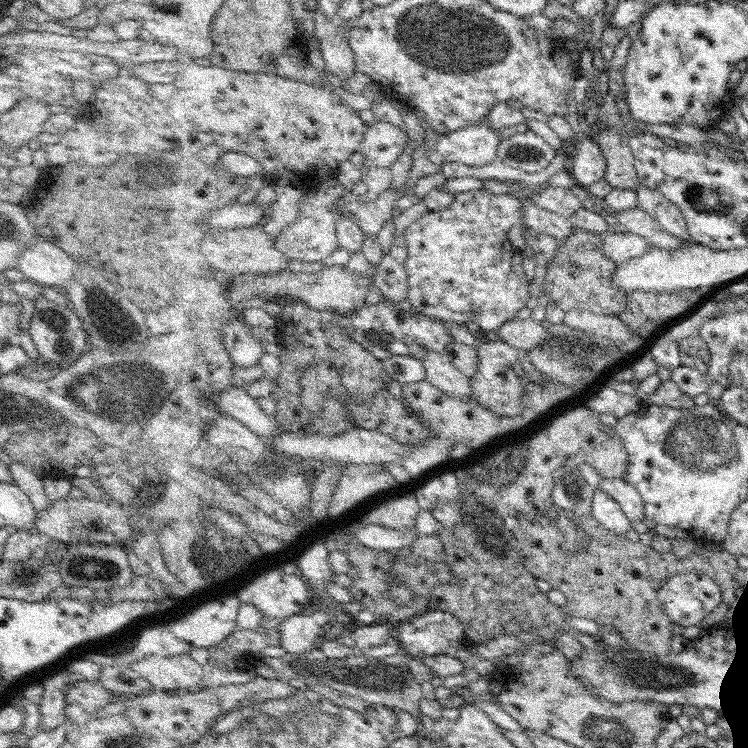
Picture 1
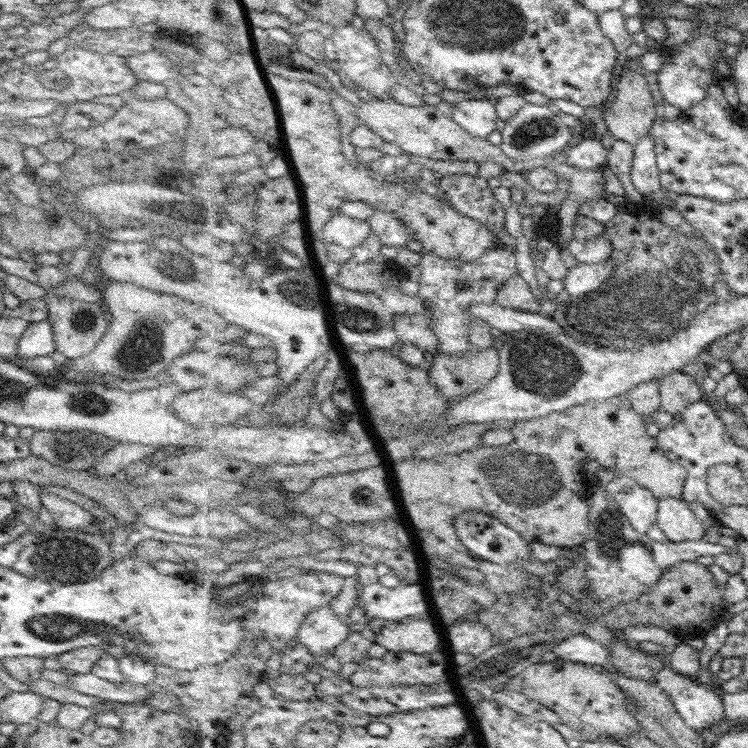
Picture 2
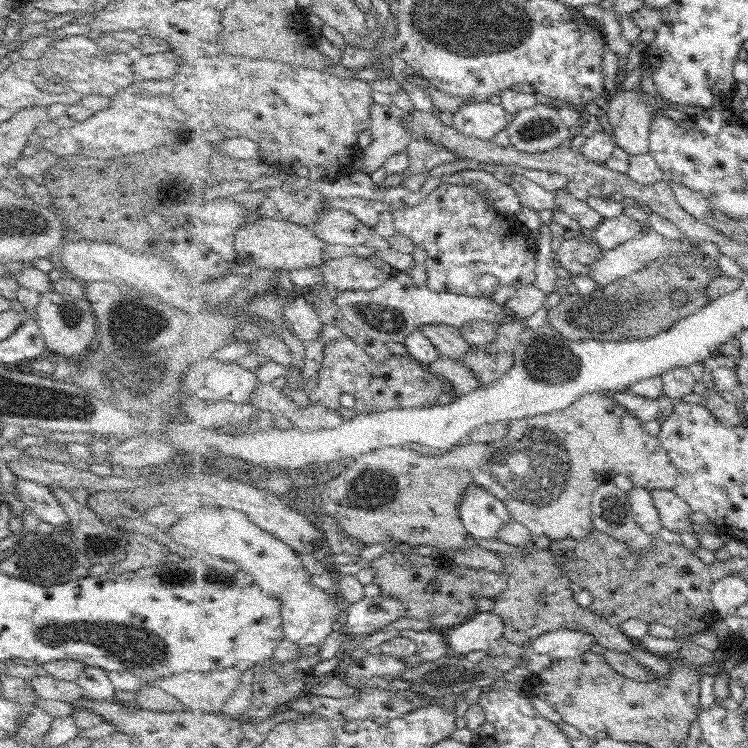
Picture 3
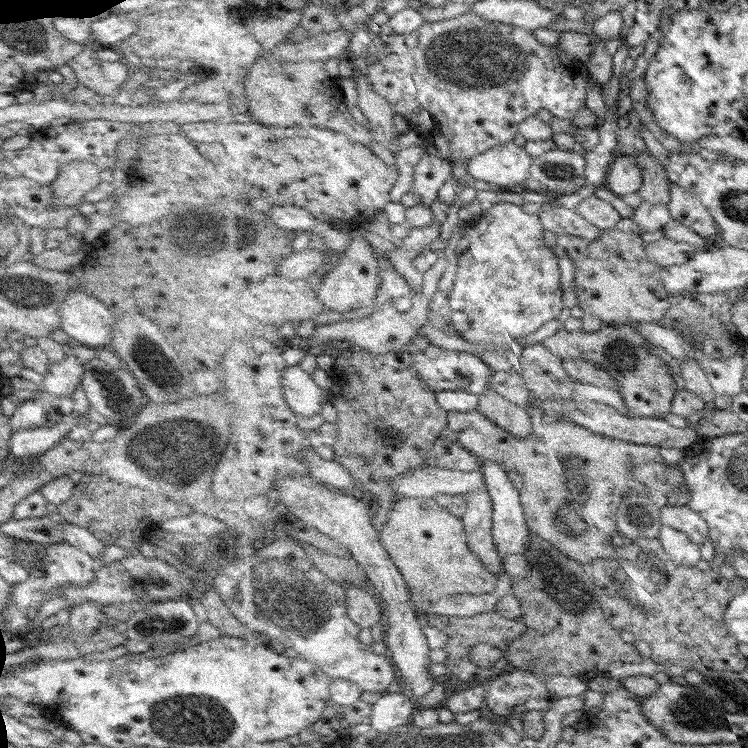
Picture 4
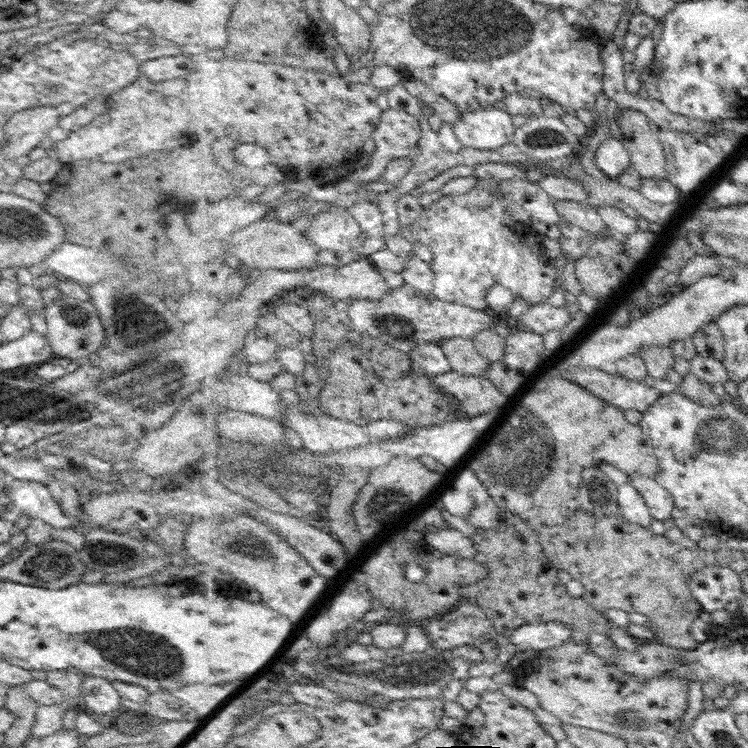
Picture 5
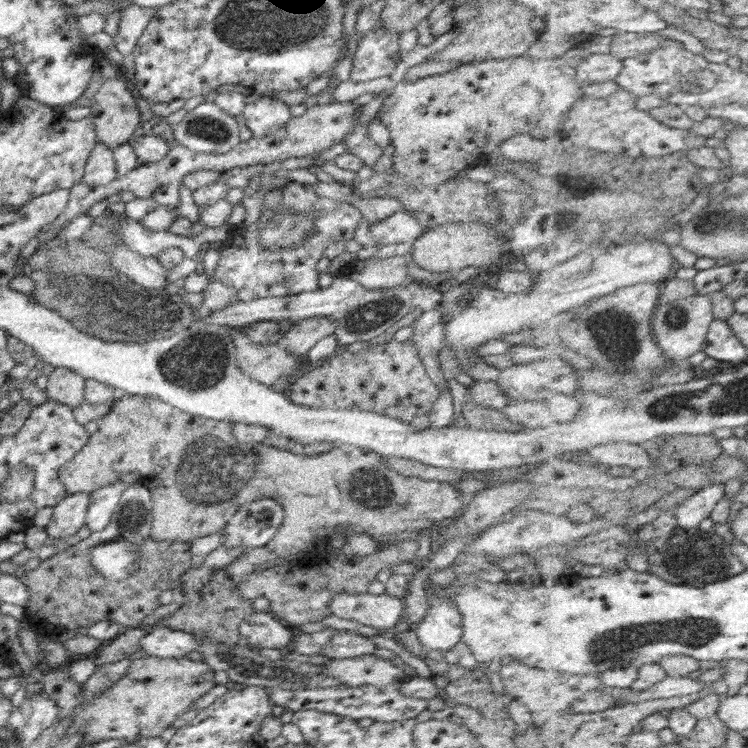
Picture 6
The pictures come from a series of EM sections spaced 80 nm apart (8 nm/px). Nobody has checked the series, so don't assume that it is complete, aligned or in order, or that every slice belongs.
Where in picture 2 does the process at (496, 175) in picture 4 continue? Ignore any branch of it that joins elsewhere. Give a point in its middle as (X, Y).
(479, 117)

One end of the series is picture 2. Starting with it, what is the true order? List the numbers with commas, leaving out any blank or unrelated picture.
2, 6, 3, 5, 1, 4

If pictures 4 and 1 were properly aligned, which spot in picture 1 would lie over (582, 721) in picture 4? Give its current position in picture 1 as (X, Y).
(495, 671)

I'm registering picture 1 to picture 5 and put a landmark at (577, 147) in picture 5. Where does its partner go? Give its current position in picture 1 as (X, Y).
(557, 159)

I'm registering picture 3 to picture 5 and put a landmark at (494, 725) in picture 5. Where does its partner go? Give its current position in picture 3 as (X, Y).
(502, 732)

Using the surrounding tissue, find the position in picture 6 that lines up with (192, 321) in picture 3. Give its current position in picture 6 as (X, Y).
(555, 321)

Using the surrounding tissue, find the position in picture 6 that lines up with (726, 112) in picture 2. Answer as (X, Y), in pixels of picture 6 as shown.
(16, 111)

